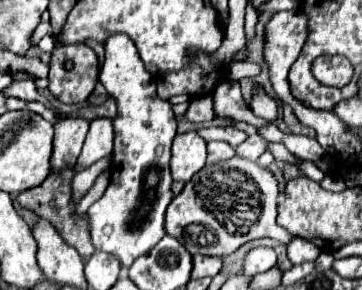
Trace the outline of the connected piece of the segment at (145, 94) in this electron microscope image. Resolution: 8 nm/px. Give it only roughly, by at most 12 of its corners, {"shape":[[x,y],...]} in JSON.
{"shape":[[105,39],[111,183],[87,215],[121,267],[165,235],[173,105],[133,41]]}

